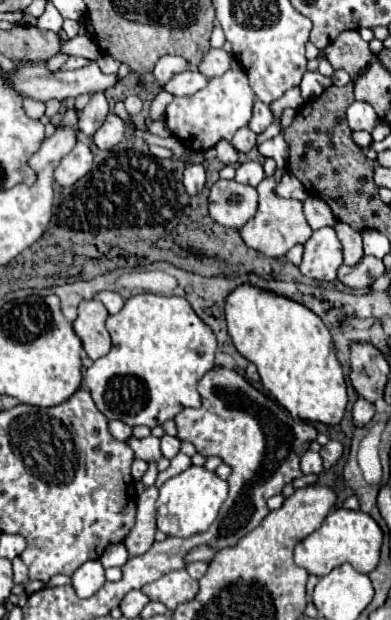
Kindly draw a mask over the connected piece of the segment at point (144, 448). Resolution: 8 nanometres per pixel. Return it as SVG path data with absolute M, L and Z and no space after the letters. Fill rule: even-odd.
M153 435L145 437L145 439L135 439L135 437L129 437L127 439L127 445L133 449L135 453L135 459L143 459L143 461L159 461L163 455L161 455L161 441Z

